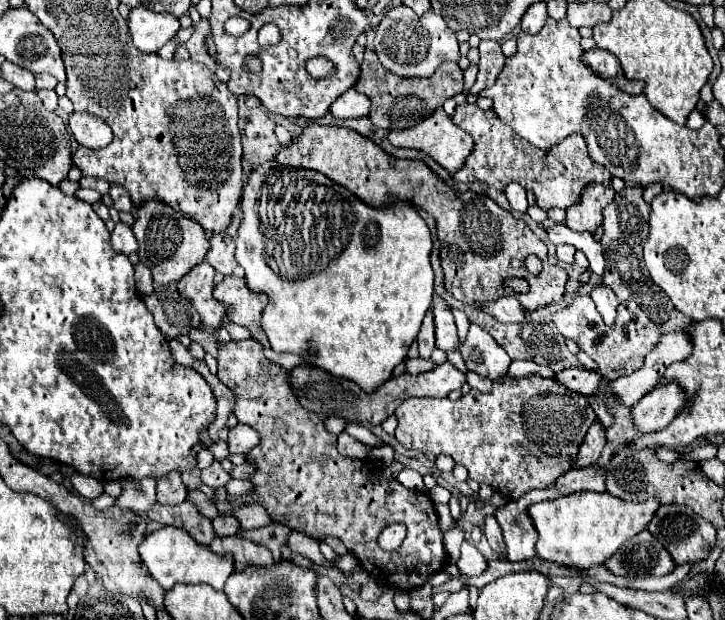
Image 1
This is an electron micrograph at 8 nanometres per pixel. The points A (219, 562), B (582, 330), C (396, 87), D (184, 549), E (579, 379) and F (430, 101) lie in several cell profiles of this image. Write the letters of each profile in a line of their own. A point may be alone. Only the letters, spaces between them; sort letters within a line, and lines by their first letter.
A D
B
C F
E

